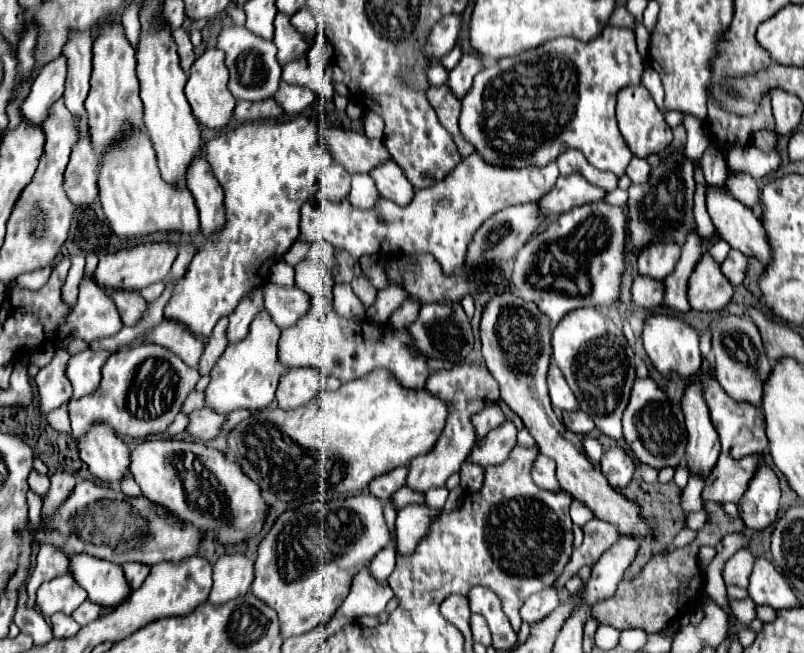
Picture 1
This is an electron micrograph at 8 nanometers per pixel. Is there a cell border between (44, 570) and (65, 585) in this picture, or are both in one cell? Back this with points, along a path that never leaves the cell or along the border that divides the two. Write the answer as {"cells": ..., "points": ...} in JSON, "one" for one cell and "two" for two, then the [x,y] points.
{"cells":"two","points":[[35,607],[34,604],[36,601],[37,589],[42,584],[45,584],[45,581],[52,581],[55,577],[66,575],[69,572]]}

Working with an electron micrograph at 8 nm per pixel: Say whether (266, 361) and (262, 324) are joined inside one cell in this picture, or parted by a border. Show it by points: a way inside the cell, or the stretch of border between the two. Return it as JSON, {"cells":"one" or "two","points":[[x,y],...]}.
{"cells":"one","points":[[260,343]]}

